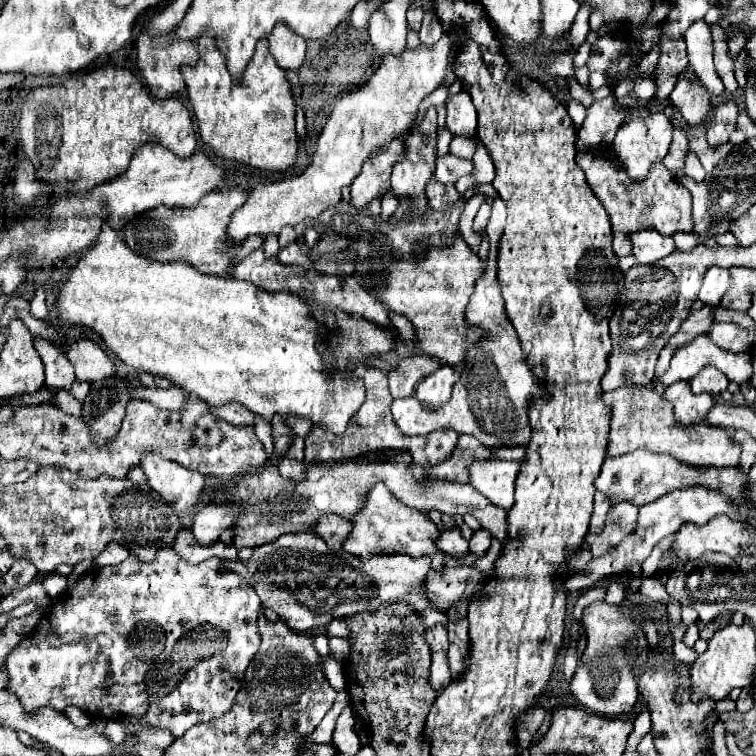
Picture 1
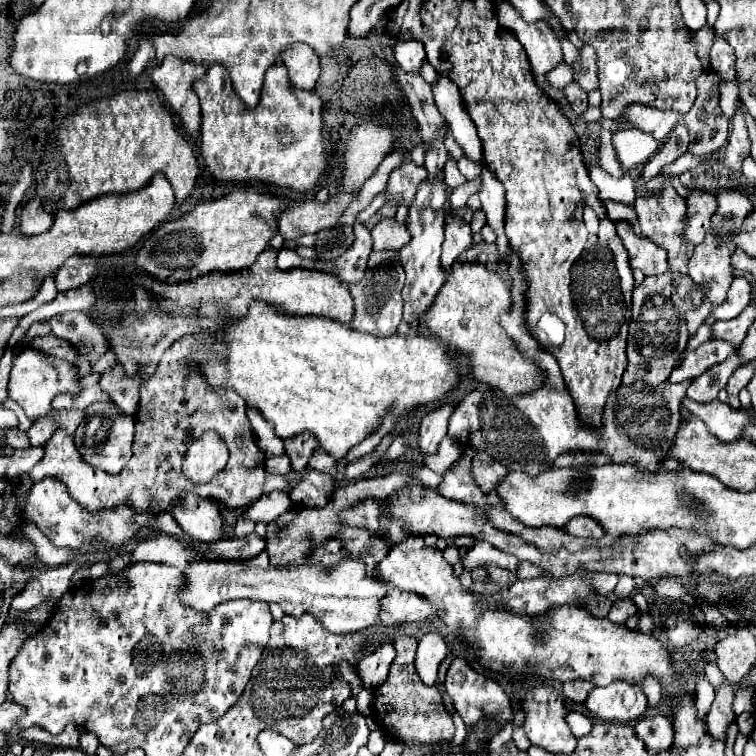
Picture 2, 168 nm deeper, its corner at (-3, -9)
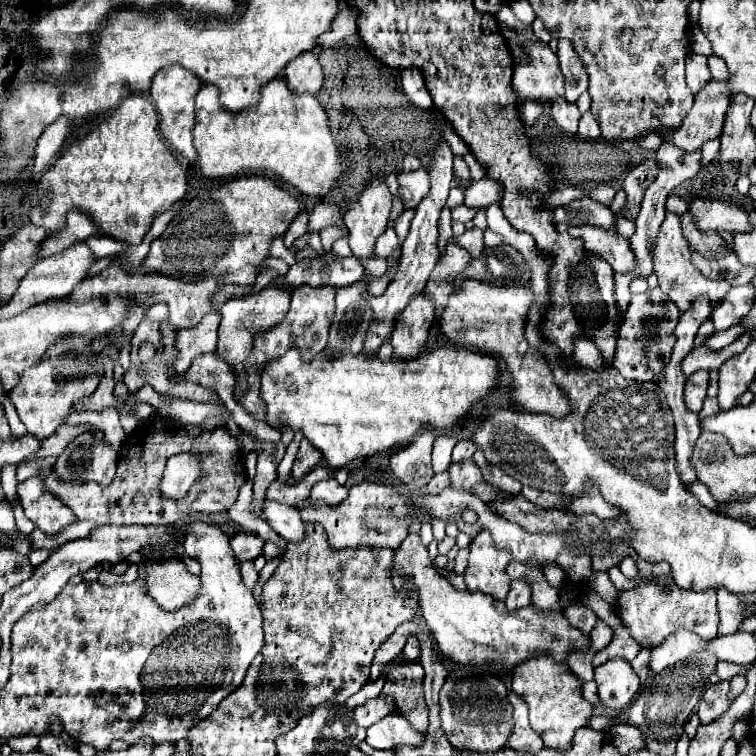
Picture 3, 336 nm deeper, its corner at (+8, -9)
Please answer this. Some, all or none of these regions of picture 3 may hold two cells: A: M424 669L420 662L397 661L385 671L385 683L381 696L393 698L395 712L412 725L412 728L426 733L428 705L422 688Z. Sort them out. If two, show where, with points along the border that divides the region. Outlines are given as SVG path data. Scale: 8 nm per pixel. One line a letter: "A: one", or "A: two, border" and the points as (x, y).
A: one

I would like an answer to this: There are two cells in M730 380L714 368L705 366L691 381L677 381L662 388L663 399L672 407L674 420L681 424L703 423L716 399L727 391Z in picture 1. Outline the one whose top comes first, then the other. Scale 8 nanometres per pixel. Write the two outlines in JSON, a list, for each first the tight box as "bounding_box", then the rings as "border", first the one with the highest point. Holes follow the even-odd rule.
[{"bounding_box":[689,365,729,399],"border":[[[713,365],[703,367],[689,381],[692,392],[697,395],[706,393],[715,399],[718,399],[722,393],[727,391],[729,383],[729,378],[722,374],[718,368],[714,368]]]},{"bounding_box":[662,381,716,424],"border":[[[677,381],[662,388],[663,399],[672,407],[674,420],[681,424],[703,423],[716,399],[692,392],[689,381]]]}]

